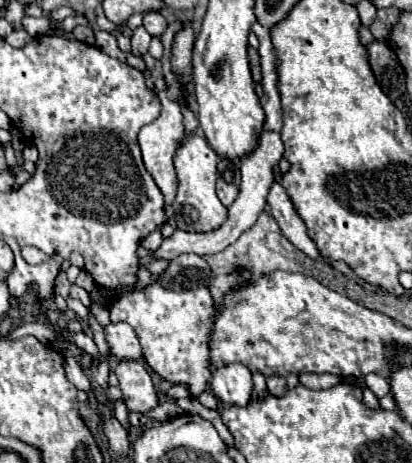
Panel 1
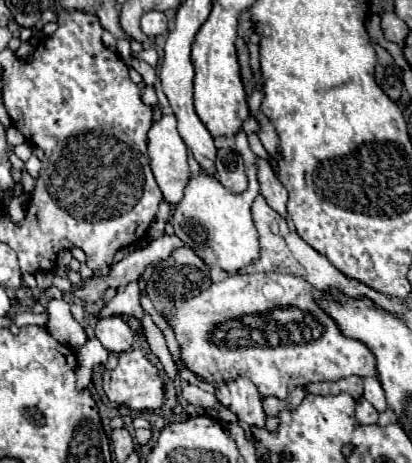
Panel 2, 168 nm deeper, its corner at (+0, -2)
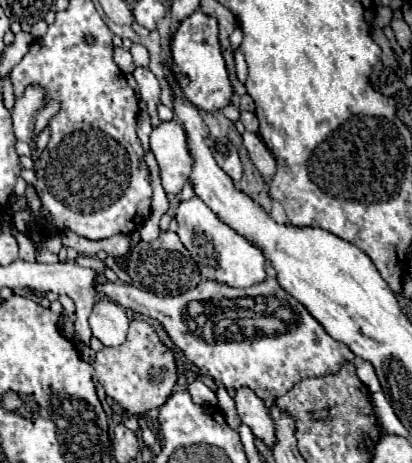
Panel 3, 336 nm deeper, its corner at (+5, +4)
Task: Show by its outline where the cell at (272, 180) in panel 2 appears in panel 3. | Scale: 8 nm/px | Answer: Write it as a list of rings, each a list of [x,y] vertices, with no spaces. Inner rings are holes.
[[[244,132],[244,146],[250,154],[250,160],[254,162],[254,166],[258,168],[258,172],[262,174],[262,178],[266,182],[272,180],[272,176],[276,174],[276,162],[274,162],[274,156],[270,154],[270,150],[266,148],[266,144],[260,140],[258,134],[252,134],[252,132]]]

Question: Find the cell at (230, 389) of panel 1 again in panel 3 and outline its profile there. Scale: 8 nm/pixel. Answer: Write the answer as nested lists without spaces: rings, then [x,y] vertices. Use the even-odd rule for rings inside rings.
[[[238,388],[234,392],[234,402],[236,402],[240,420],[246,426],[250,426],[256,438],[264,440],[266,446],[272,446],[274,444],[274,422],[268,416],[266,404],[256,396],[256,392],[252,392],[250,388]]]

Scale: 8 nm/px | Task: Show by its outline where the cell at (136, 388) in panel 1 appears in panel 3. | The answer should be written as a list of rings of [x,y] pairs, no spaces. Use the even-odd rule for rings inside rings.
[[[142,320],[130,322],[124,344],[96,352],[94,370],[96,380],[102,384],[106,394],[114,398],[124,410],[136,416],[160,408],[176,384],[176,364],[172,352],[158,340],[156,330]]]

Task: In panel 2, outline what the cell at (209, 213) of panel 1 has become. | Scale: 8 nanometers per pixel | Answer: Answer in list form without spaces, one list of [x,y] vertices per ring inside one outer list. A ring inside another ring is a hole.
[[[239,130],[235,136],[236,150],[241,154],[248,177],[248,188],[243,194],[233,194],[223,185],[203,172],[199,176],[191,178],[183,200],[177,204],[173,214],[173,228],[175,234],[189,246],[193,252],[209,266],[209,268],[221,268],[229,274],[235,274],[241,268],[247,268],[251,262],[259,258],[259,238],[257,230],[251,220],[251,204],[253,198],[259,194],[259,184],[255,176],[255,154],[249,152],[247,134]]]

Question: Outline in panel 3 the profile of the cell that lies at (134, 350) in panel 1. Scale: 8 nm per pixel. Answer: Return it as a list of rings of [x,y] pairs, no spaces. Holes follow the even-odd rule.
[[[110,300],[96,302],[96,306],[90,314],[92,334],[104,346],[120,346],[126,340],[128,324],[130,324],[130,320],[126,316],[126,310]]]

